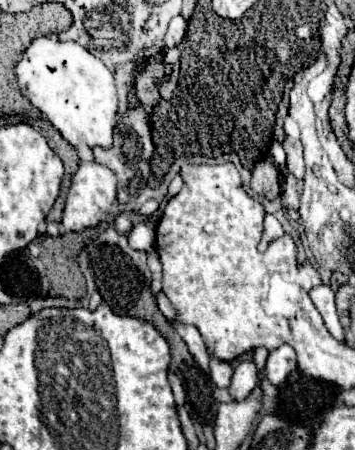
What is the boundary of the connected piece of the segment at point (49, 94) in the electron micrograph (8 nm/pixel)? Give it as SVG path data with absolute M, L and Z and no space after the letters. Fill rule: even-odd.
M38 37L32 41L32 45L24 51L22 61L16 65L18 75L18 87L22 89L24 97L42 111L42 115L60 131L60 135L72 145L72 147L112 147L112 135L114 127L118 123L118 95L116 85L110 69L94 57L88 49L74 41L60 41L58 37Z

